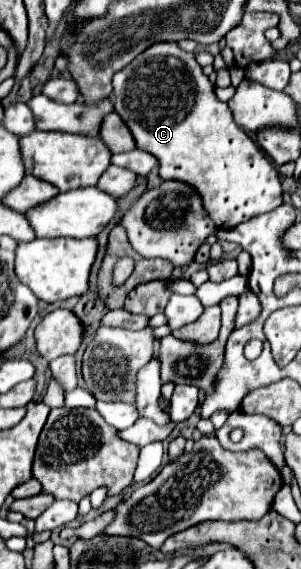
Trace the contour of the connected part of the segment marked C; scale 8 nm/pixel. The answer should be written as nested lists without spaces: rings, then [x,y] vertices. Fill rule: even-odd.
[[[157,43],[145,53],[135,57],[125,69],[113,77],[113,107],[129,127],[135,147],[151,153],[159,163],[161,181],[175,179],[191,185],[219,229],[231,229],[255,215],[267,213],[283,203],[283,189],[279,183],[279,173],[267,159],[267,155],[257,149],[255,141],[235,125],[231,109],[221,103],[215,95],[215,87],[203,73],[201,65],[195,61],[193,53],[185,53],[177,43]]]

